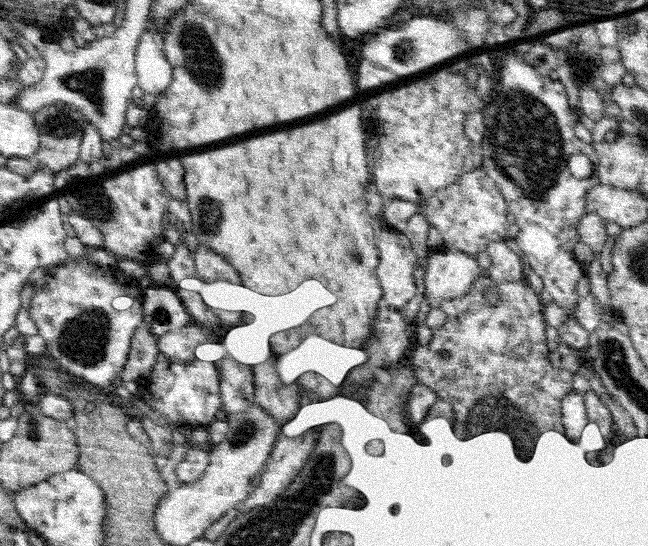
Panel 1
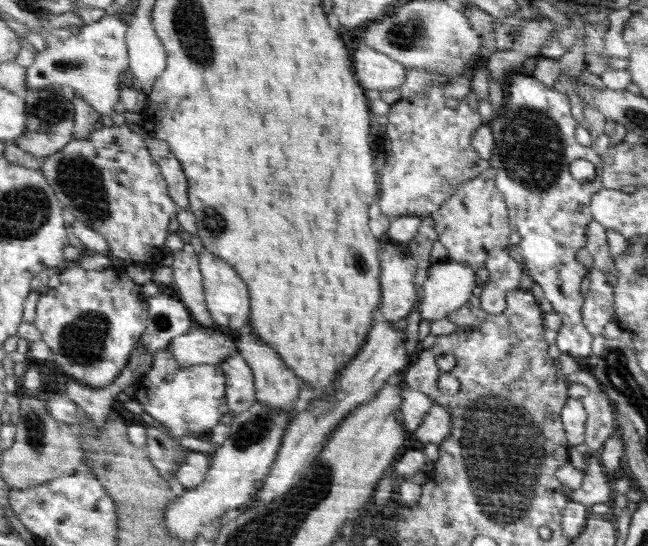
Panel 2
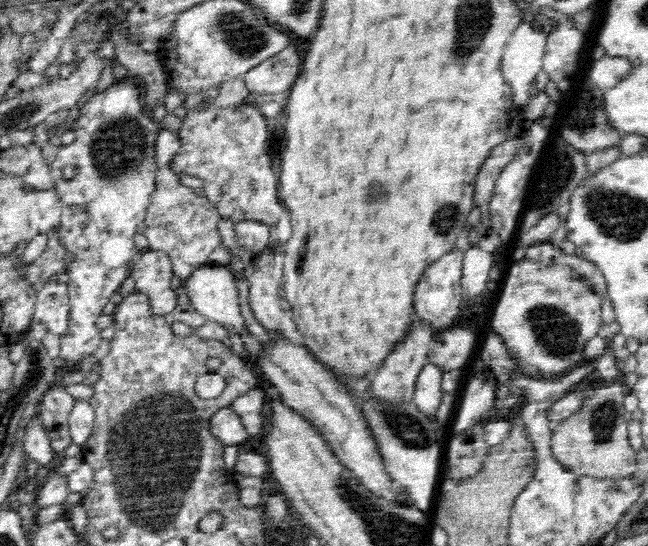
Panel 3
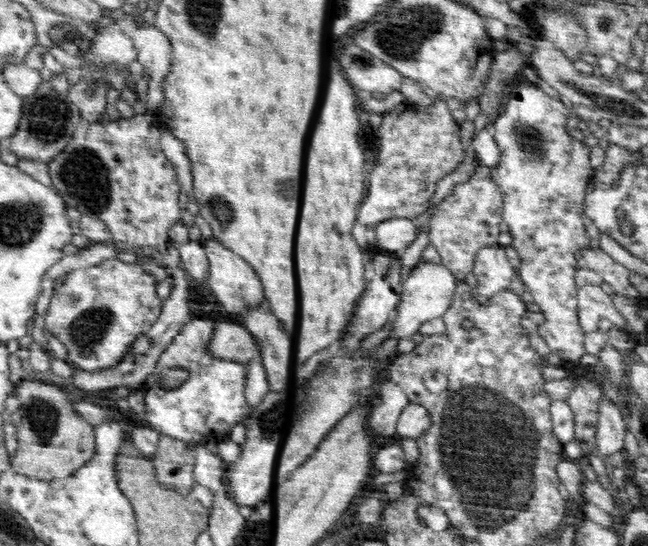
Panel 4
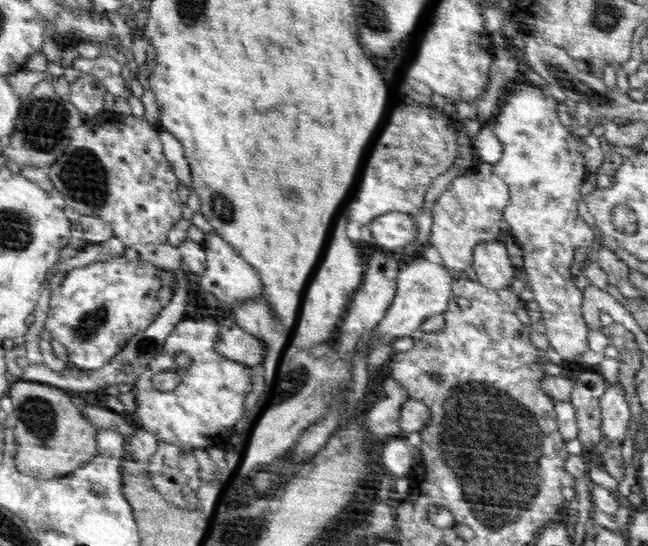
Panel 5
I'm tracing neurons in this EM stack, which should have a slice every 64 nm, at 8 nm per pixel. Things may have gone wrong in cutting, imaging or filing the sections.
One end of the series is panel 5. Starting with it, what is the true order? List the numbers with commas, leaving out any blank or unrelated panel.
5, 4, 3, 2, 1

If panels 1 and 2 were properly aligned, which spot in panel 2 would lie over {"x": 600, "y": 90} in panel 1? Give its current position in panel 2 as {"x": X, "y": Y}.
{"x": 603, "y": 97}

